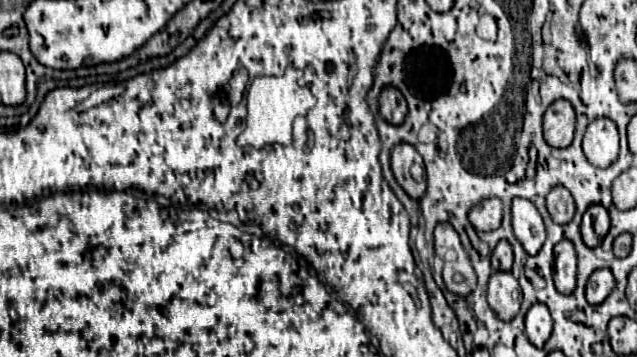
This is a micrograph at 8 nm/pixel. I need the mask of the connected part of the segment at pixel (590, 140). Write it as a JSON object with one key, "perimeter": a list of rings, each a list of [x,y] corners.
{"perimeter":[[[609,118],[593,120],[583,136],[583,152],[593,166],[607,168],[619,152],[619,134],[615,122]]]}

